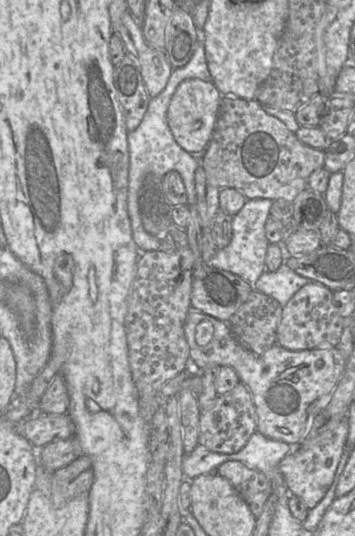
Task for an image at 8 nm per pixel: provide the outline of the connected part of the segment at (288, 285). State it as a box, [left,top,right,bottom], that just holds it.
[254,263,316,307]

